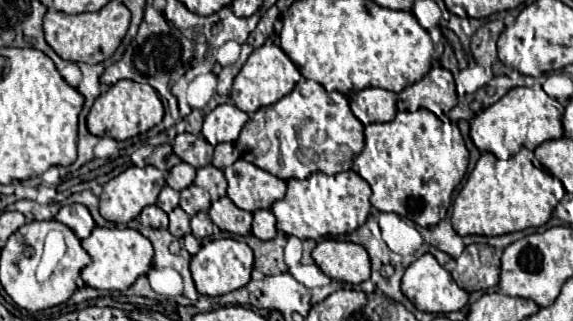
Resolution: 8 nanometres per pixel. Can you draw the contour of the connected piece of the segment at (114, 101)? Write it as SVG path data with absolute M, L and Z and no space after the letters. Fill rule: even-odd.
M123 79L107 89L107 93L99 95L87 115L87 127L97 137L113 137L117 141L131 139L139 133L149 131L163 119L163 103L157 91L151 85L143 85L137 81Z

